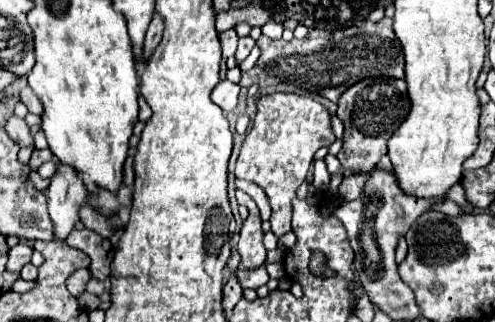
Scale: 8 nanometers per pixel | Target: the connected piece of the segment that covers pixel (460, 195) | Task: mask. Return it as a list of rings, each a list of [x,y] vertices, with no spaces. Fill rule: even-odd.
[[[461,182],[453,185],[446,195],[446,200],[452,200],[463,208],[465,213],[473,213],[474,208],[466,201],[465,191]]]

